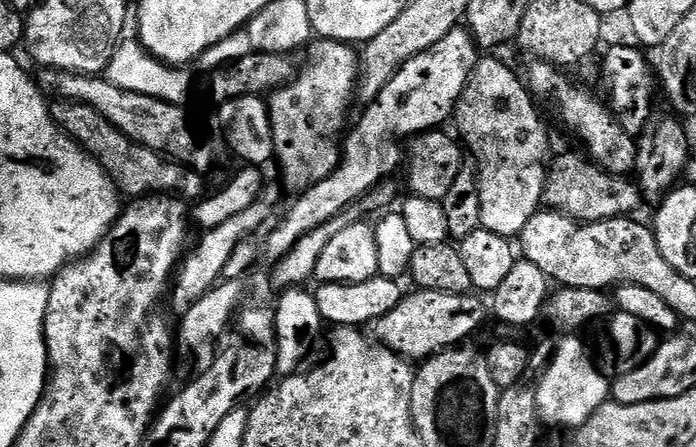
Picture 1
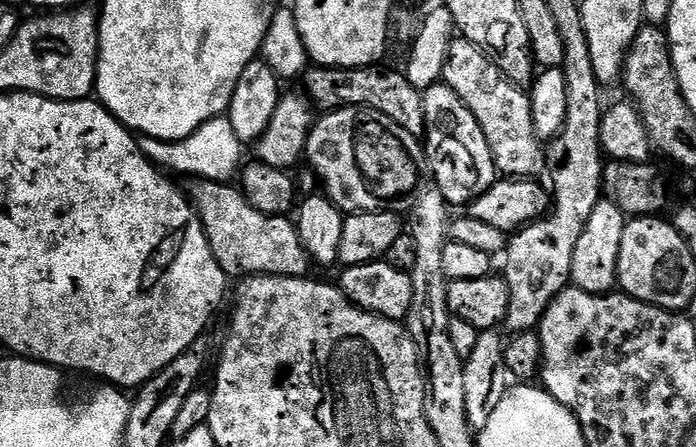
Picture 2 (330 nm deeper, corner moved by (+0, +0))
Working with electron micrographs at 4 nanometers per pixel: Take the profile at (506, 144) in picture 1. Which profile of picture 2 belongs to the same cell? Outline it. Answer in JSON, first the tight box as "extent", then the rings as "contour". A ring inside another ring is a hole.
{"extent":[442,38,546,178],"contour":[[[463,38],[453,39],[442,80],[470,106],[470,114],[478,118],[478,126],[482,126],[482,134],[486,134],[490,154],[494,154],[496,171],[501,177],[536,178],[544,172],[546,148],[534,130],[529,93],[521,85],[511,84],[478,45]]]}

